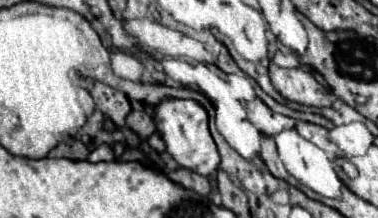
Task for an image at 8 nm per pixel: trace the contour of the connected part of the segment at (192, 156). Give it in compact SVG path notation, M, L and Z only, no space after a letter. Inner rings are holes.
M165 100L155 108L155 122L161 138L165 140L167 152L177 160L179 166L189 168L201 176L209 176L219 166L219 152L209 134L207 112L195 100Z

